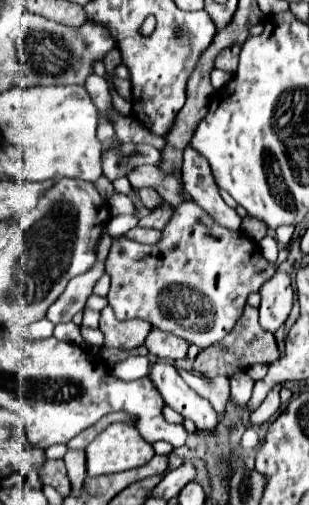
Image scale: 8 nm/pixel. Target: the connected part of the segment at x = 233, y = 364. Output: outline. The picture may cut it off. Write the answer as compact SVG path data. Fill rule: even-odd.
M245 307L243 317L237 321L235 329L231 329L231 333L219 341L217 345L201 351L193 363L195 371L203 373L205 377L217 377L217 375L233 375L239 367L251 367L255 363L273 363L279 359L279 349L277 349L277 341L273 337L273 333L267 333L261 329L259 325L259 313L253 307Z

